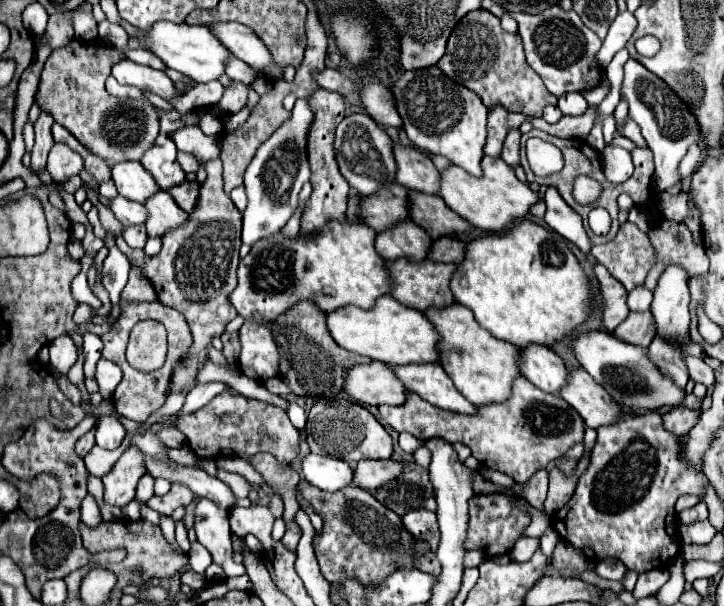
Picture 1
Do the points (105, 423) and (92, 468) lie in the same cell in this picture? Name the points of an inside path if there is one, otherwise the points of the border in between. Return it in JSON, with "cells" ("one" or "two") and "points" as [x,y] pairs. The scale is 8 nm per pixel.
{"cells":"two","points":[[96,445],[100,446],[101,448],[104,448],[105,450],[113,451],[121,446],[126,433]]}

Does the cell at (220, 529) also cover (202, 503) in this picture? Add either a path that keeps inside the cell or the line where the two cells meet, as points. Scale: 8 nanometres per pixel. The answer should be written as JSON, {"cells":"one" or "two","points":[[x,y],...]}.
{"cells":"one","points":[[216,524]]}

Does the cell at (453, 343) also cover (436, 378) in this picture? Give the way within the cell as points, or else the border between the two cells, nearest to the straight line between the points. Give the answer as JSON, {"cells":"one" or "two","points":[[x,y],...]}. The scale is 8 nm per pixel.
{"cells":"two","points":[[438,363],[440,363],[447,376],[453,381],[455,388],[471,404],[476,405]]}

